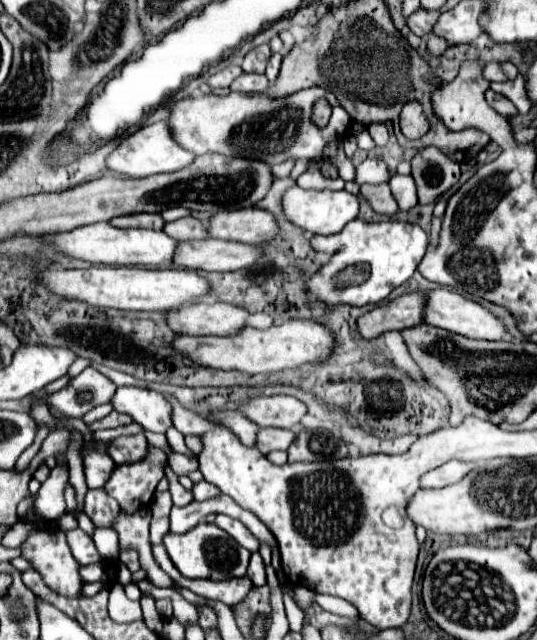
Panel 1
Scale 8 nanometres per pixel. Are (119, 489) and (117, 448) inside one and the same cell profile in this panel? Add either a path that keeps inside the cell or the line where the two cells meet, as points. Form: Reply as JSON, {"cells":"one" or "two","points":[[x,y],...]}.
{"cells":"two","points":[[116,465],[121,465],[122,463],[140,462],[142,459],[146,458],[150,445]]}

